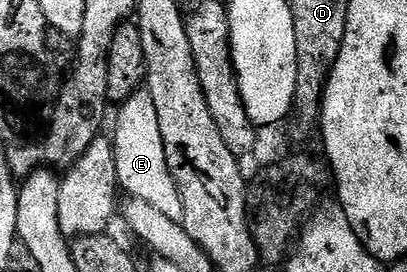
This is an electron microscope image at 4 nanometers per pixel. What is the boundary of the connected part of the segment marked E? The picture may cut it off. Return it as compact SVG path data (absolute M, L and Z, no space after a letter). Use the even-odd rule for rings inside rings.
M147 91L135 93L120 106L120 118L116 121L116 180L128 197L137 197L162 211L166 219L183 222L182 195L174 183L166 163L166 151L162 147L162 131L158 127L158 111L154 111L154 99Z

